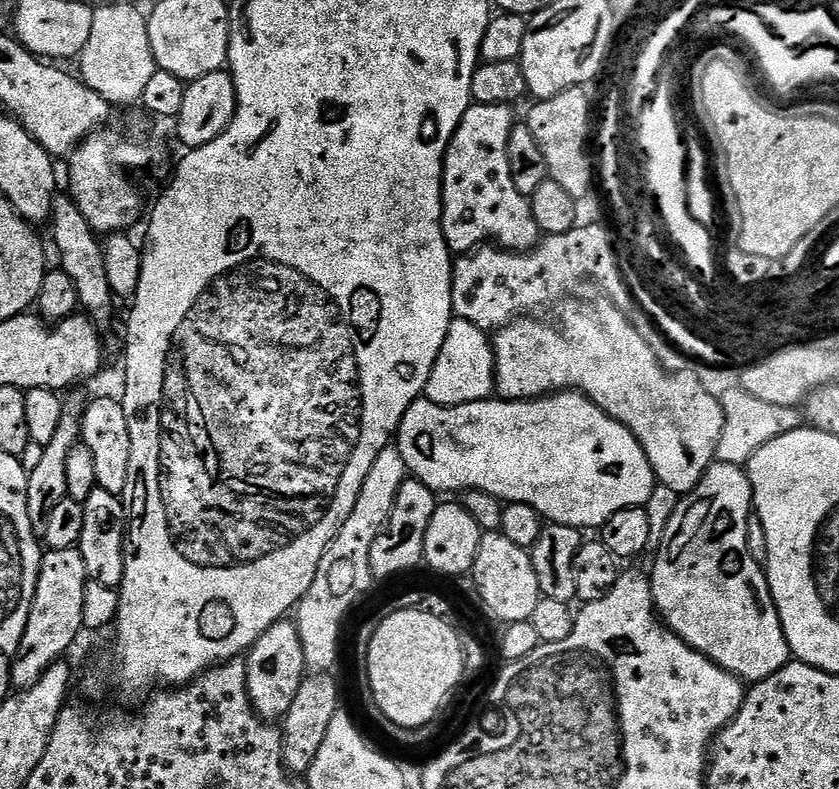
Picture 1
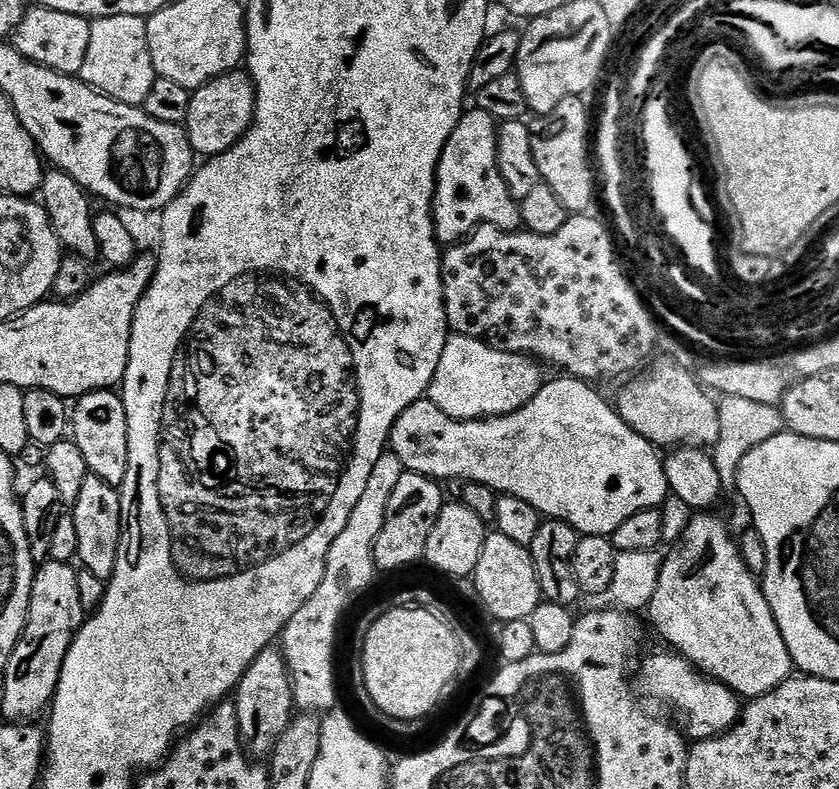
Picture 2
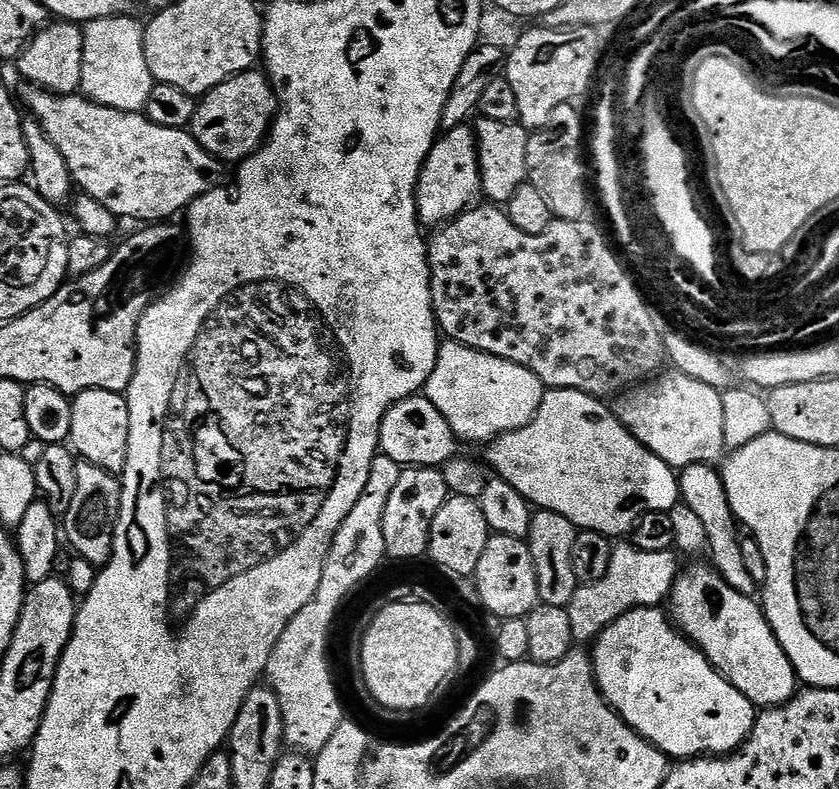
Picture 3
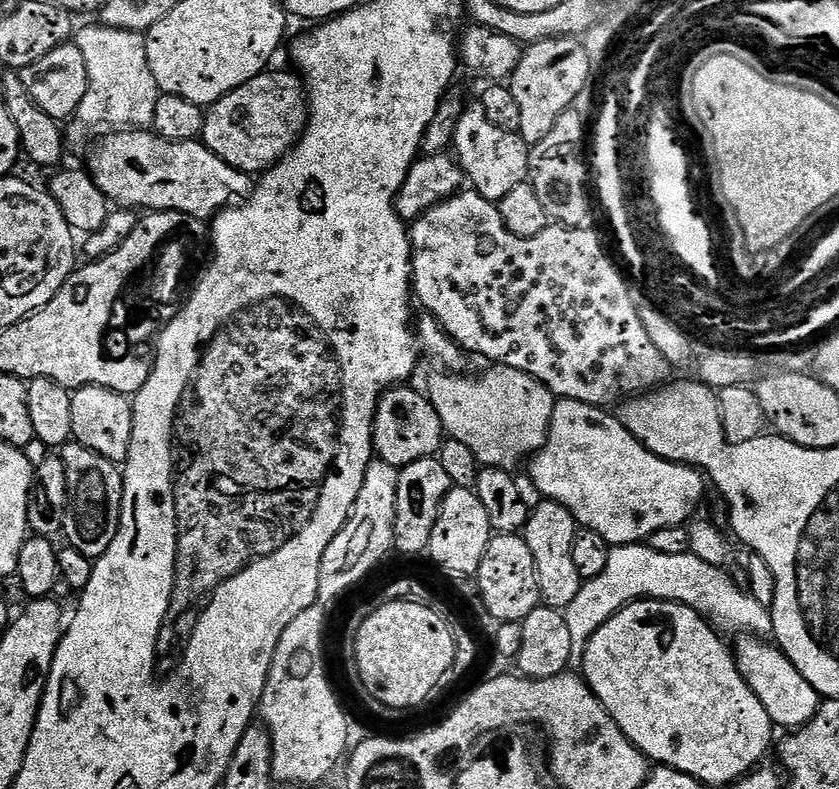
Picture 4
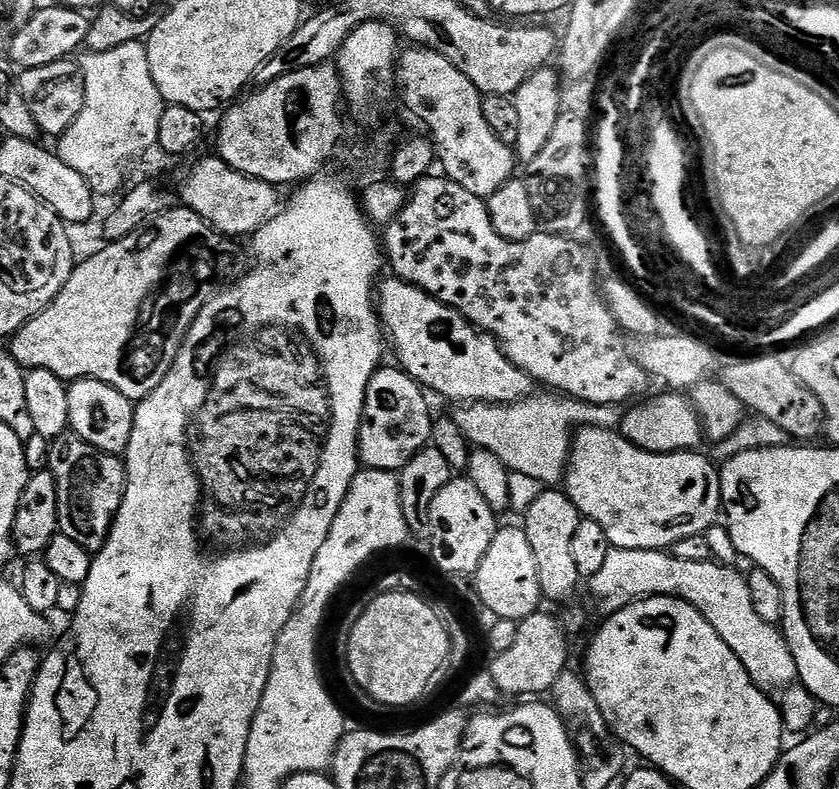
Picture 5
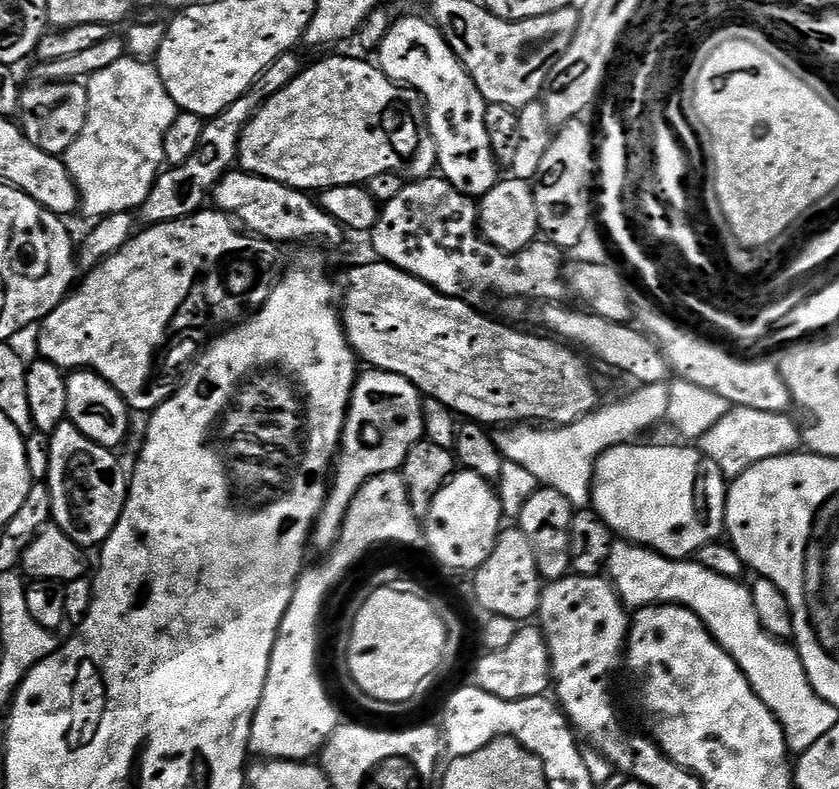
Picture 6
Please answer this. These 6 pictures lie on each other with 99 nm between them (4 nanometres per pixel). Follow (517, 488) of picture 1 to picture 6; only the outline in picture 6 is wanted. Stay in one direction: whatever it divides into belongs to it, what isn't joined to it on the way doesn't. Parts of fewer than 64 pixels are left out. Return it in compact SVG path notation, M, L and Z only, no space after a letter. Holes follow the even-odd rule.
M364 370L359 373L355 388L352 389L352 401L348 404L348 417L342 430L340 450L334 461L334 475L330 480L328 497L324 509L314 525L314 544L321 548L324 554L332 551L344 519L348 513L348 503L358 494L358 490L372 476L387 472L400 472L406 462L406 454L410 454L419 440L425 439L424 434L424 400L419 390L406 378L398 374L390 374L379 370ZM633 442L631 444L619 444L600 455L596 463L596 469L592 475L592 491L590 493L591 507L610 526L613 533L621 541L637 545L641 548L651 548L653 552L658 552L662 556L669 556L671 560L687 560L695 557L702 546L719 541L724 527L724 507L728 501L726 491L726 477L718 470L718 466L710 458L706 458L704 453L696 446L680 446L684 448L671 448L668 444L640 444L644 442Z

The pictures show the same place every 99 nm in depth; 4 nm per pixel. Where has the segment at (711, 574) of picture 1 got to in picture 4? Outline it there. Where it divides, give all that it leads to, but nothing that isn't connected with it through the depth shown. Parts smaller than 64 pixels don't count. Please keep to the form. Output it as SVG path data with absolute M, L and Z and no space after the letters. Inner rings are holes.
M748 634L741 635L737 640L740 641L734 644L734 655L738 670L750 686L750 690L754 690L754 694L758 694L758 702L762 702L762 706L766 706L766 714L770 714L773 725L777 729L795 730L811 722L821 706L822 697L819 692L814 690L814 686L810 686L810 682L806 682L806 678L802 678L800 671L788 661L788 657L780 651L779 647L772 642L764 644L768 642L760 638L753 638Z

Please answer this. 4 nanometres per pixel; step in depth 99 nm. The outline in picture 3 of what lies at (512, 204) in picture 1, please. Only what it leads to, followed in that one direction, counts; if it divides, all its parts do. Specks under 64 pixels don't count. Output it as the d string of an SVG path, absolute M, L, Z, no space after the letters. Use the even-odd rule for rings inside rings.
M468 126L447 129L432 145L416 184L416 214L421 225L435 230L455 220L481 199L483 191L475 131Z

